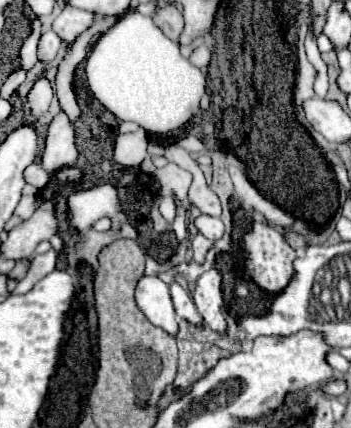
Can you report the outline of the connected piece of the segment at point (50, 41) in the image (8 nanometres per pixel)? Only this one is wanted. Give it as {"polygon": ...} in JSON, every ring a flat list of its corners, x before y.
{"polygon":[[53,30,45,32,39,40,39,52,37,52,39,60,41,62,51,62,57,56,59,50,61,50,61,38]]}

